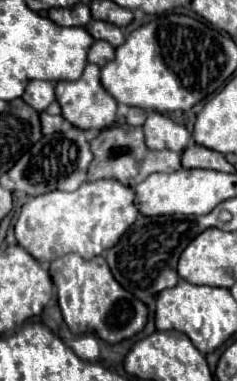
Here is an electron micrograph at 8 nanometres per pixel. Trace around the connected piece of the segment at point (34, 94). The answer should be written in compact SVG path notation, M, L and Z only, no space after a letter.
M32 80L22 96L22 100L26 104L30 104L32 108L36 108L38 112L46 110L54 100L56 100L56 90L54 90L54 82L48 80Z

